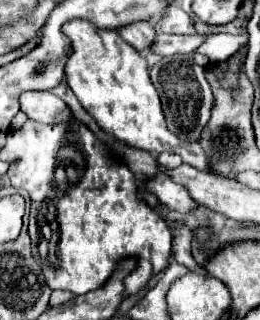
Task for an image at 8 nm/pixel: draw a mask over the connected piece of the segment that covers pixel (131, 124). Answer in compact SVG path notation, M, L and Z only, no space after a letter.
M85 19L67 21L63 25L63 33L71 39L73 49L65 65L65 79L101 129L135 149L145 149L157 155L171 151L179 154L185 164L195 169L209 169L205 167L207 157L197 143L181 141L167 129L157 89L149 79L147 61L137 49L123 41L115 29L101 29Z

